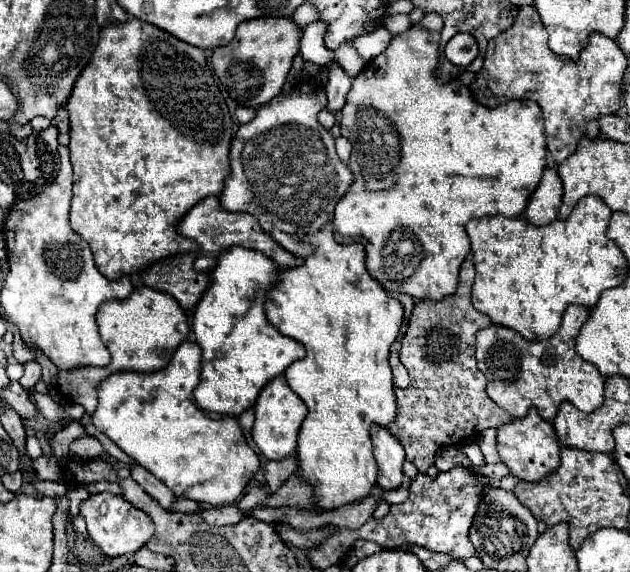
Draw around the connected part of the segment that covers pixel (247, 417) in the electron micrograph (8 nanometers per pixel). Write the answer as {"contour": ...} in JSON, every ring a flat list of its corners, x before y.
{"contour":[[248,409,248,411,244,411,242,415,240,415,240,427,242,427,242,431,244,431,244,435,246,435,246,441,248,441,248,445,258,453,258,449,256,449,256,443,252,441,252,435,250,435,250,429,252,429,252,423,254,423,254,411,252,409]]}

